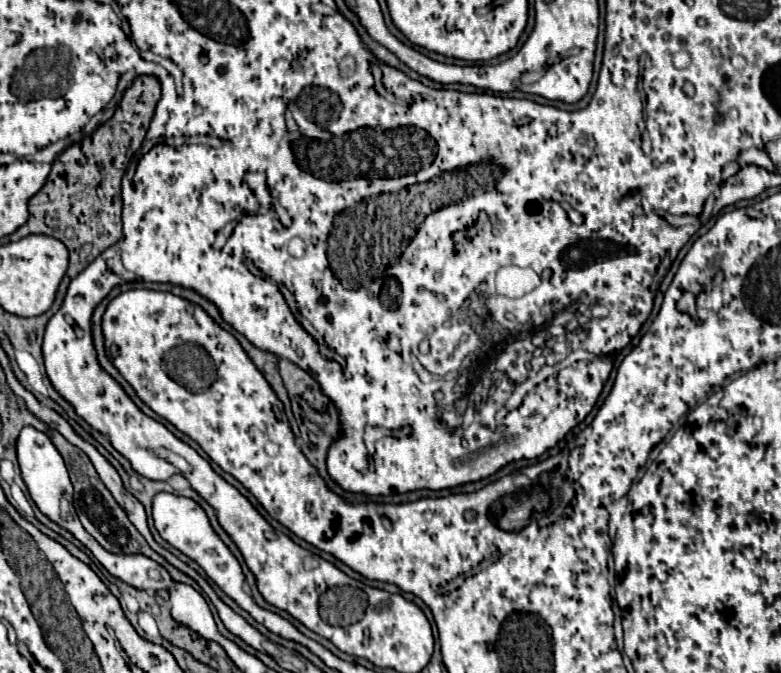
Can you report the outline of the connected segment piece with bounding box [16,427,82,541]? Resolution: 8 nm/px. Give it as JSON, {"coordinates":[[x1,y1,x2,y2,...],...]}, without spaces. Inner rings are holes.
{"coordinates":[[24,427,16,441,16,453,18,453,18,465,22,471,22,479,30,491,30,497,38,505,38,509,44,515,48,515,52,521,64,525,70,533,74,533,76,539,82,541,82,523,78,521,78,517,74,517,74,515,72,515,72,519,62,517,62,499,66,499,64,493,70,493,72,483,70,483,64,459,58,453,58,449,54,447,54,443,50,441,50,437,34,427]]}

